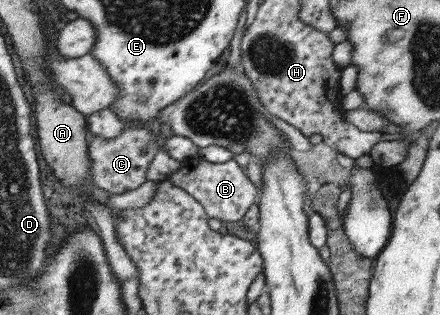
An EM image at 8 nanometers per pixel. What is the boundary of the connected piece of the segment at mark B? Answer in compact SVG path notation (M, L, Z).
M201 160L195 165L180 167L166 178L175 187L187 190L195 200L198 200L206 210L209 218L219 219L221 222L239 222L244 220L251 206L255 204L260 191L249 181L237 161L229 160L227 163L211 163Z

